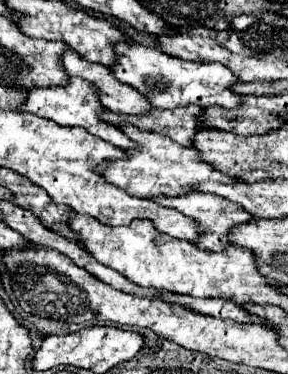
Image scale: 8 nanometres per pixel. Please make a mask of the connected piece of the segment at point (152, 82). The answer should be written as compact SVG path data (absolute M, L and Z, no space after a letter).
M119 41L119 45L115 45L115 57L117 57L115 65L111 65L111 71L115 73L115 77L121 83L131 85L135 91L143 93L147 99L151 99L153 107L157 109L175 109L175 107L185 107L189 103L195 103L201 107L221 105L221 107L233 109L241 103L241 97L231 91L231 85L235 85L237 77L219 63L183 61L161 53L159 49L145 47L133 41L131 43Z

